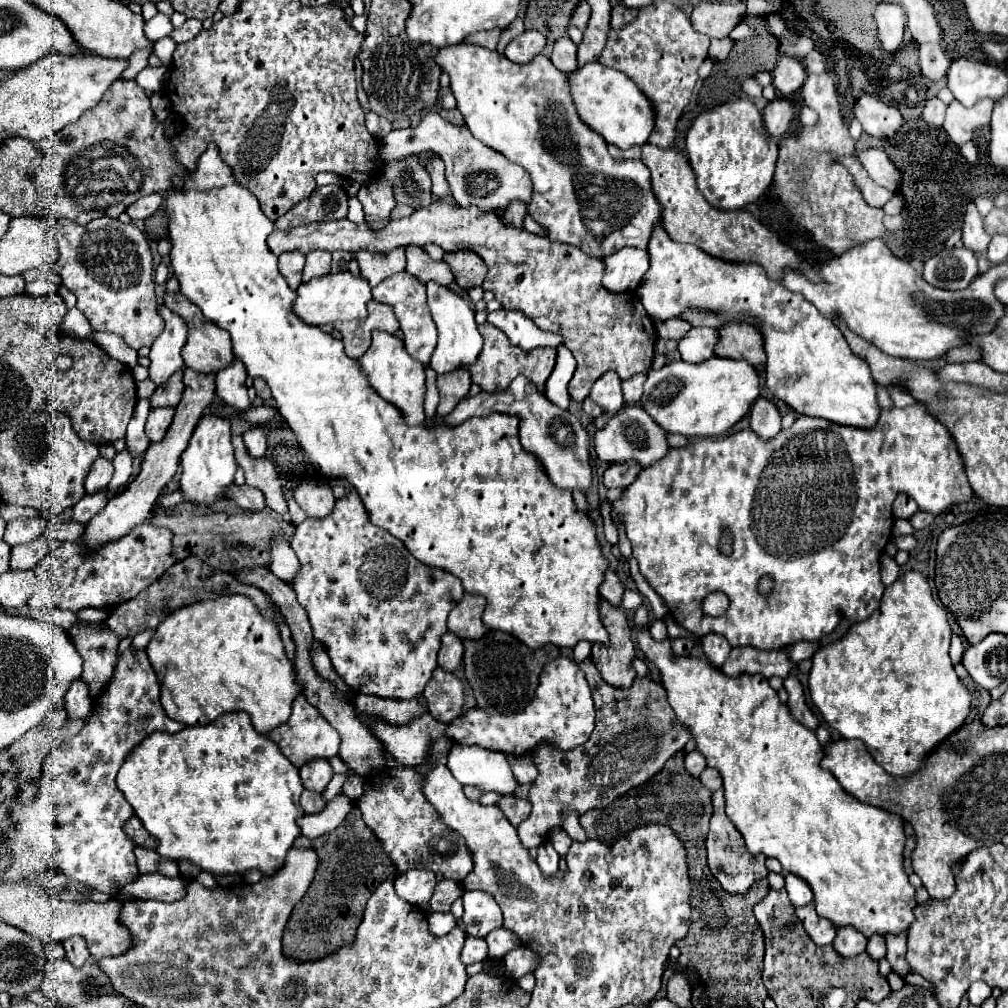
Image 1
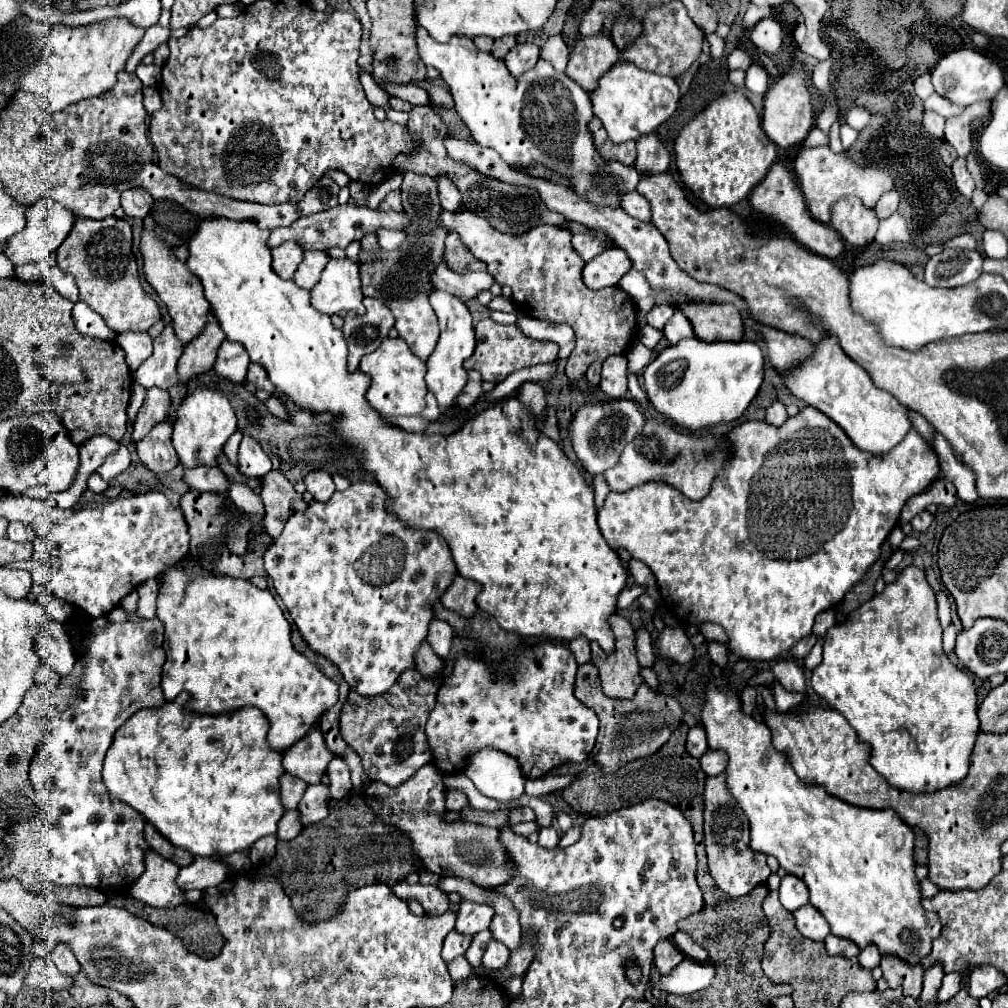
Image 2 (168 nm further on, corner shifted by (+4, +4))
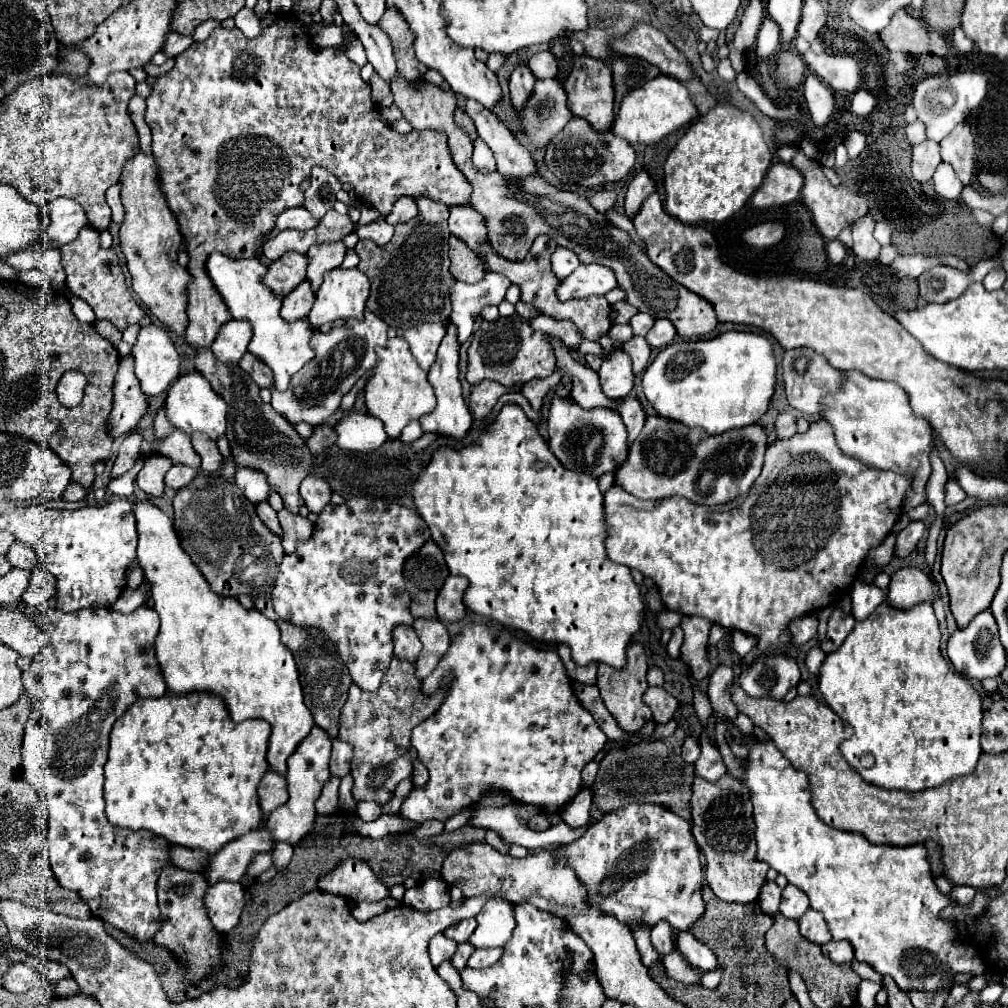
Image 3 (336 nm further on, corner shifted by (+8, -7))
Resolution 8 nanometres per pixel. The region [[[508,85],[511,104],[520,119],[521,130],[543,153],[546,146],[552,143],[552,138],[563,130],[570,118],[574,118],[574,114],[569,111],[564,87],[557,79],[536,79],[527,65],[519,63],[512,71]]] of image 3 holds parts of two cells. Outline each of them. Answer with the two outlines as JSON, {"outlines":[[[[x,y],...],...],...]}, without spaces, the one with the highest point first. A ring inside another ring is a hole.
{"outlines":[[[[517,63],[509,78],[510,100],[516,113],[522,112],[534,92],[536,78],[524,64]]],[[[536,79],[533,94],[517,116],[521,130],[542,153],[569,119],[574,118],[569,111],[567,93],[557,79]]]]}

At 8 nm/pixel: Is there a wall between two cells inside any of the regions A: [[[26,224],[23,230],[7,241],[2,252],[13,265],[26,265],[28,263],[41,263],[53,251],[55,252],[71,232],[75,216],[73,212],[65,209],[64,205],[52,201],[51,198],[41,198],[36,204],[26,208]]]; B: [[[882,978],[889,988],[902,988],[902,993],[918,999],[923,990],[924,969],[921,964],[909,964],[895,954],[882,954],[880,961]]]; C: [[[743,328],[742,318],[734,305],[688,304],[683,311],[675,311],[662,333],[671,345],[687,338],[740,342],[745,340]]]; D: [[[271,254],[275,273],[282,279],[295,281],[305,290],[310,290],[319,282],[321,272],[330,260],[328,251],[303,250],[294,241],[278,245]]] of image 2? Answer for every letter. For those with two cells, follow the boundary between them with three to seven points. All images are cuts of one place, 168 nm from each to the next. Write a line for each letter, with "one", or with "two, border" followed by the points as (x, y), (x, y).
A: one
B: one
C: two, border (683, 311), (690, 324), (696, 337)
D: two, border (304, 250), (302, 259), (294, 271), (292, 279)

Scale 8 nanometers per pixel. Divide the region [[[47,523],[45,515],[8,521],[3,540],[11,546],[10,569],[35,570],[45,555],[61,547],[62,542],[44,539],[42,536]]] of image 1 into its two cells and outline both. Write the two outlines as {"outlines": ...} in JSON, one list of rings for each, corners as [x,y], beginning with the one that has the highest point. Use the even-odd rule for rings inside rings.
{"outlines":[[[[45,515],[37,518],[19,517],[8,521],[3,540],[10,546],[29,543],[42,536],[48,523]]],[[[40,536],[29,543],[12,545],[10,554],[10,569],[35,570],[35,567],[50,551],[61,547],[62,542],[49,540]]]]}

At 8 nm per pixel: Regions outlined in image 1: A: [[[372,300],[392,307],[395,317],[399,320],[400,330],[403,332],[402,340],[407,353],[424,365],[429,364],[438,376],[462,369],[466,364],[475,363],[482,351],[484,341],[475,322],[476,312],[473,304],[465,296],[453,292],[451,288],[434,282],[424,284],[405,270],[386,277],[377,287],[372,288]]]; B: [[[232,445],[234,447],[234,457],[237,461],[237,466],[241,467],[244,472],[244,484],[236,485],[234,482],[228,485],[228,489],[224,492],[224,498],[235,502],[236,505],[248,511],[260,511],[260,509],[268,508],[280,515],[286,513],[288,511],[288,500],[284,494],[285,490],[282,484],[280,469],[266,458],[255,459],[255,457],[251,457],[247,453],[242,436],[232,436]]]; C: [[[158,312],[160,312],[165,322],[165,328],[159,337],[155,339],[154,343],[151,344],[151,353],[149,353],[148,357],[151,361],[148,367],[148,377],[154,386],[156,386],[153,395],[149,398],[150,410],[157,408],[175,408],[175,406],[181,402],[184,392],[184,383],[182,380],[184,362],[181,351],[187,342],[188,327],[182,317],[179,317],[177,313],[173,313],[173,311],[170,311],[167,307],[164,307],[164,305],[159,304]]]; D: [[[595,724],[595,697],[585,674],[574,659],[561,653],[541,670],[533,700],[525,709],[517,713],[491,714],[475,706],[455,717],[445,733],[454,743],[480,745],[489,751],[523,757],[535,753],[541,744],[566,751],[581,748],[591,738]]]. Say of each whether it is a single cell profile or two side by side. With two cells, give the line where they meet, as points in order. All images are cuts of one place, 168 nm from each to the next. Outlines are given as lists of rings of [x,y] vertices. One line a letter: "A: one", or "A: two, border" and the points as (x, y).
A: two, border (426, 284), (427, 306), (437, 332), (437, 341), (429, 363)
B: two, border (244, 484), (246, 483), (254, 487), (261, 494), (266, 507)
C: two, border (182, 370), (178, 369), (166, 382), (156, 386)
D: one

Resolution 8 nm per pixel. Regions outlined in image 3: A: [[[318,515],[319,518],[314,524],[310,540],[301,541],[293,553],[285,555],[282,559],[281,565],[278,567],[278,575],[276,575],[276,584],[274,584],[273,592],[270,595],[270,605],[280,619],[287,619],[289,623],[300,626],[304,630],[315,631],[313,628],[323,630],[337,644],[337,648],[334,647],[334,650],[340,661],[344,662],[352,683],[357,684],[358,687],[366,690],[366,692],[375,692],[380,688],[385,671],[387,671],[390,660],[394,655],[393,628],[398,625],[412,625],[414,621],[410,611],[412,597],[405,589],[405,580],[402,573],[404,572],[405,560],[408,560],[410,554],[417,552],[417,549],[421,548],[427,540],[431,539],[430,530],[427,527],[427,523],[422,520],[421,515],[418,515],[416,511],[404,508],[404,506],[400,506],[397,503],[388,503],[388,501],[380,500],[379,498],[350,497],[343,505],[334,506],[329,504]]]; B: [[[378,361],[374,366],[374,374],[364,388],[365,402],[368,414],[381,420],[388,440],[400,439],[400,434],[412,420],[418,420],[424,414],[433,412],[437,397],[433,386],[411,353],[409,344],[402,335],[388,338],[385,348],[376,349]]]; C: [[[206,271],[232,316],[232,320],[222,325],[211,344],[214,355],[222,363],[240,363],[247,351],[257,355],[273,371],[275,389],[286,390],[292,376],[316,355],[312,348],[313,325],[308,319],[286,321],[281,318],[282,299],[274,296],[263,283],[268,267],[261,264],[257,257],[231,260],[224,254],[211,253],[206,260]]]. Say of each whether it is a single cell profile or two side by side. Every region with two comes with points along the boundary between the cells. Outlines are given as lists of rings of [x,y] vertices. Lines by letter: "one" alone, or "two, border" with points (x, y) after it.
A: one
B: one
C: two, border (232, 319), (244, 319), (249, 324), (252, 334), (247, 346), (248, 350)

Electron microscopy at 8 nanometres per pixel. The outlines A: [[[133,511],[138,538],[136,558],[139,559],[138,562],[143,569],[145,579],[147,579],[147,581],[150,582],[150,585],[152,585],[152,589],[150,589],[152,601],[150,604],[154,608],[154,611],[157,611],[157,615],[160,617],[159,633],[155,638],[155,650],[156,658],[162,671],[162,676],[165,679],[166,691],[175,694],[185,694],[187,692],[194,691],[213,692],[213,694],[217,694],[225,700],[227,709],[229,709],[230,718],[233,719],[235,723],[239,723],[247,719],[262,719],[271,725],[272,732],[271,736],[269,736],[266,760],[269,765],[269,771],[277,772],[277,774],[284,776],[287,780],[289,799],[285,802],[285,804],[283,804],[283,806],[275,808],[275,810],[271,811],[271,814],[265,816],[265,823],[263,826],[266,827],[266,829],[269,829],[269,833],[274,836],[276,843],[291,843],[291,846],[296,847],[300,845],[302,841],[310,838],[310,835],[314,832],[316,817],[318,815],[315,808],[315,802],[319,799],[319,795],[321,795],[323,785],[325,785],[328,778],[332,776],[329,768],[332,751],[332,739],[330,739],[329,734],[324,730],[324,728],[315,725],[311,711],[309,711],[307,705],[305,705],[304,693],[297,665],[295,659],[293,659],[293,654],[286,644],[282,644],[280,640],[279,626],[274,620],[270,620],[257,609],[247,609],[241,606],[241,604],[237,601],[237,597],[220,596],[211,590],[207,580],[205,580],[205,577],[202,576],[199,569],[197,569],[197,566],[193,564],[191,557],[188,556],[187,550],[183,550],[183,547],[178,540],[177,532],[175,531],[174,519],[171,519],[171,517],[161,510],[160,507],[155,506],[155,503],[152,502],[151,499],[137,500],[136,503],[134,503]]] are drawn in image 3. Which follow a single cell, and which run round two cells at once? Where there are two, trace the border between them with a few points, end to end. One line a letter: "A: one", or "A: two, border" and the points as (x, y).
A: two, border (316, 725), (287, 759), (284, 777)

